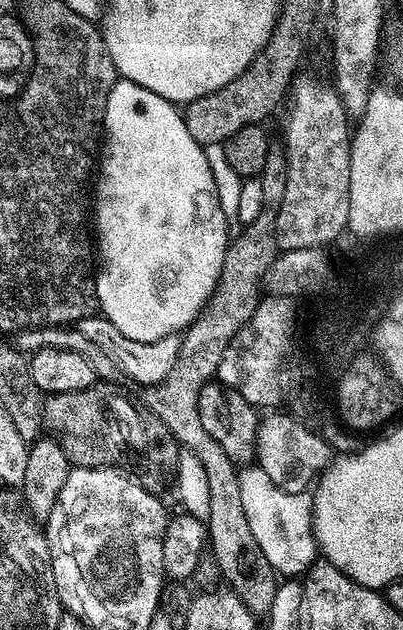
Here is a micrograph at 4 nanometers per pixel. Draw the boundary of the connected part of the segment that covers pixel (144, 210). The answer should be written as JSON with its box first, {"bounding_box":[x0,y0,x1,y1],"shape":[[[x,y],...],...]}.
{"bounding_box":[95,80,231,342],"shape":[[[118,80],[111,88],[111,96],[107,96],[103,123],[103,153],[99,158],[99,173],[95,178],[95,250],[99,255],[99,269],[96,271],[95,281],[100,313],[111,324],[115,324],[119,332],[123,332],[128,340],[151,342],[184,331],[186,326],[192,324],[201,315],[202,310],[209,303],[209,298],[216,291],[217,281],[225,263],[225,253],[228,252],[231,241],[228,221],[230,222],[230,219],[221,206],[205,151],[191,136],[191,132],[187,132],[182,111],[163,96],[139,84]]]}

